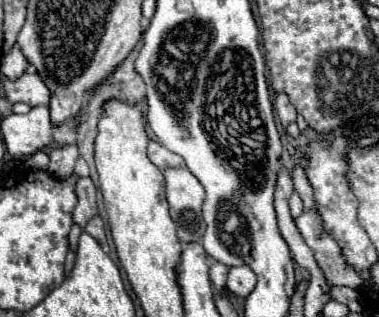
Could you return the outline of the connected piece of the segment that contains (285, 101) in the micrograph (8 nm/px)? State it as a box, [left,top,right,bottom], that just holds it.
[275,95,297,127]

